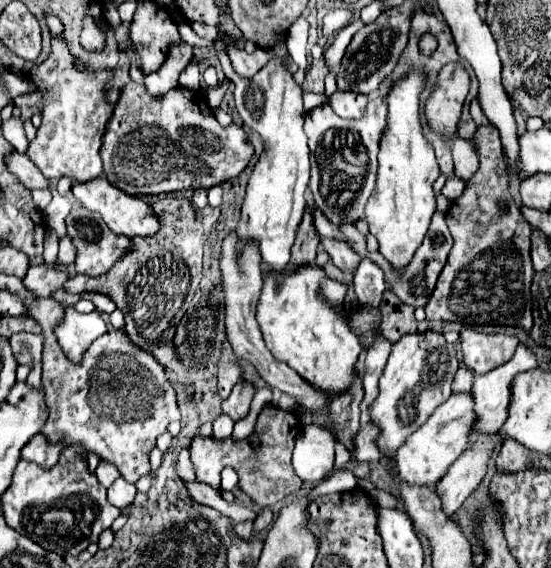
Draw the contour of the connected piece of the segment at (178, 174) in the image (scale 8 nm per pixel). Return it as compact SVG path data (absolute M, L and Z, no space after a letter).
M130 81L126 89L120 91L112 121L108 123L108 129L104 133L104 145L100 153L104 161L104 175L112 185L126 191L128 195L156 195L182 191L188 187L210 189L212 185L224 183L226 179L240 175L248 167L254 155L254 147L242 127L238 127L236 123L222 127L216 121L200 91L178 87L168 91L160 101L156 101L152 99L152 95L148 95L144 85Z

